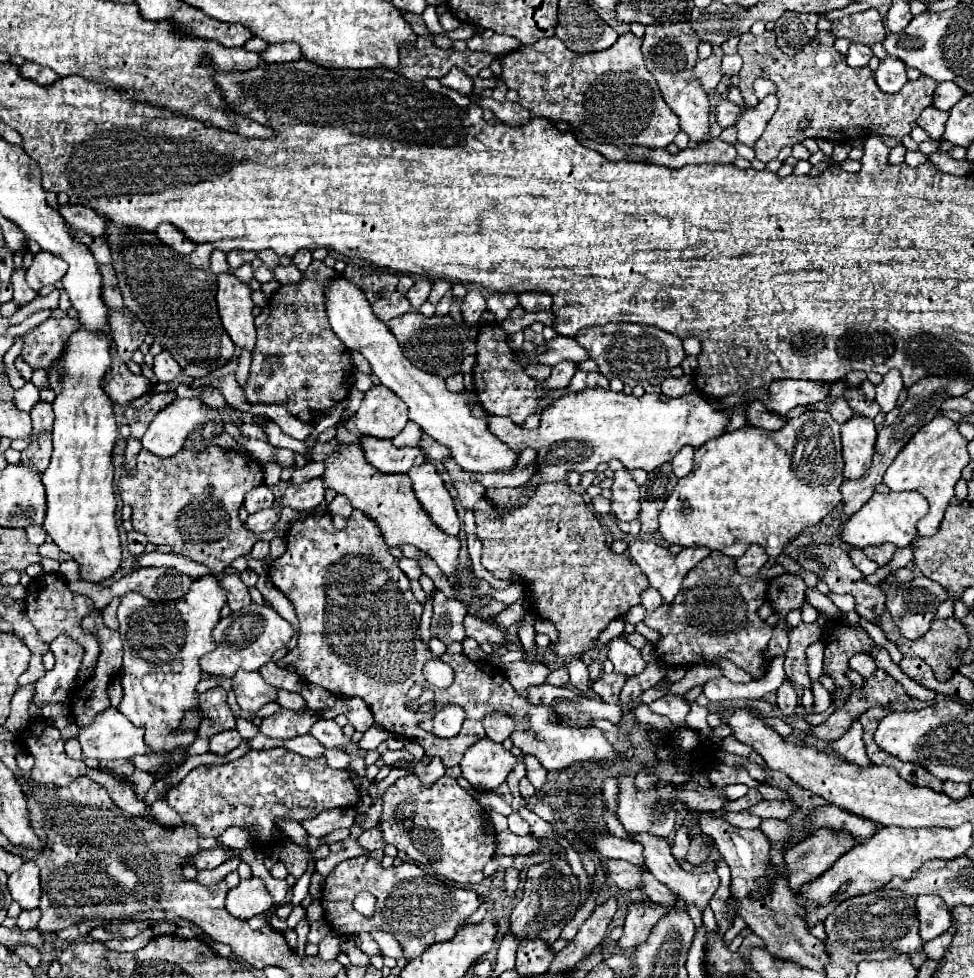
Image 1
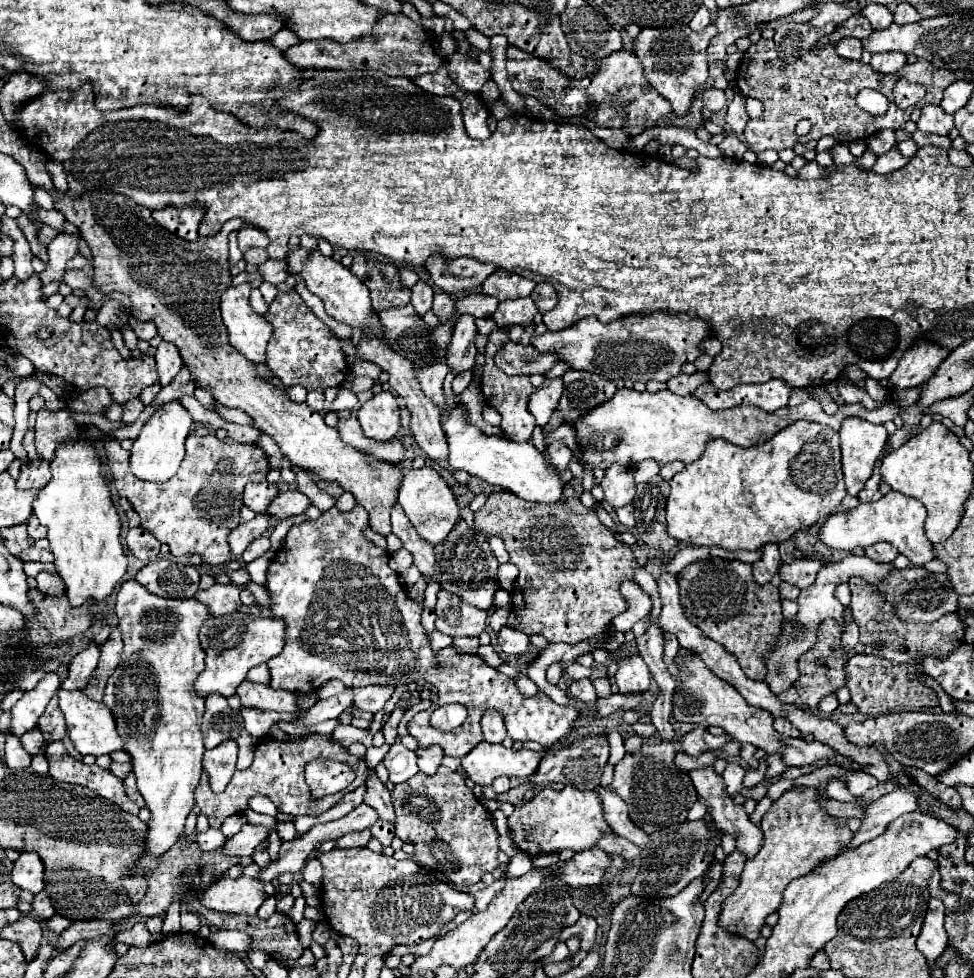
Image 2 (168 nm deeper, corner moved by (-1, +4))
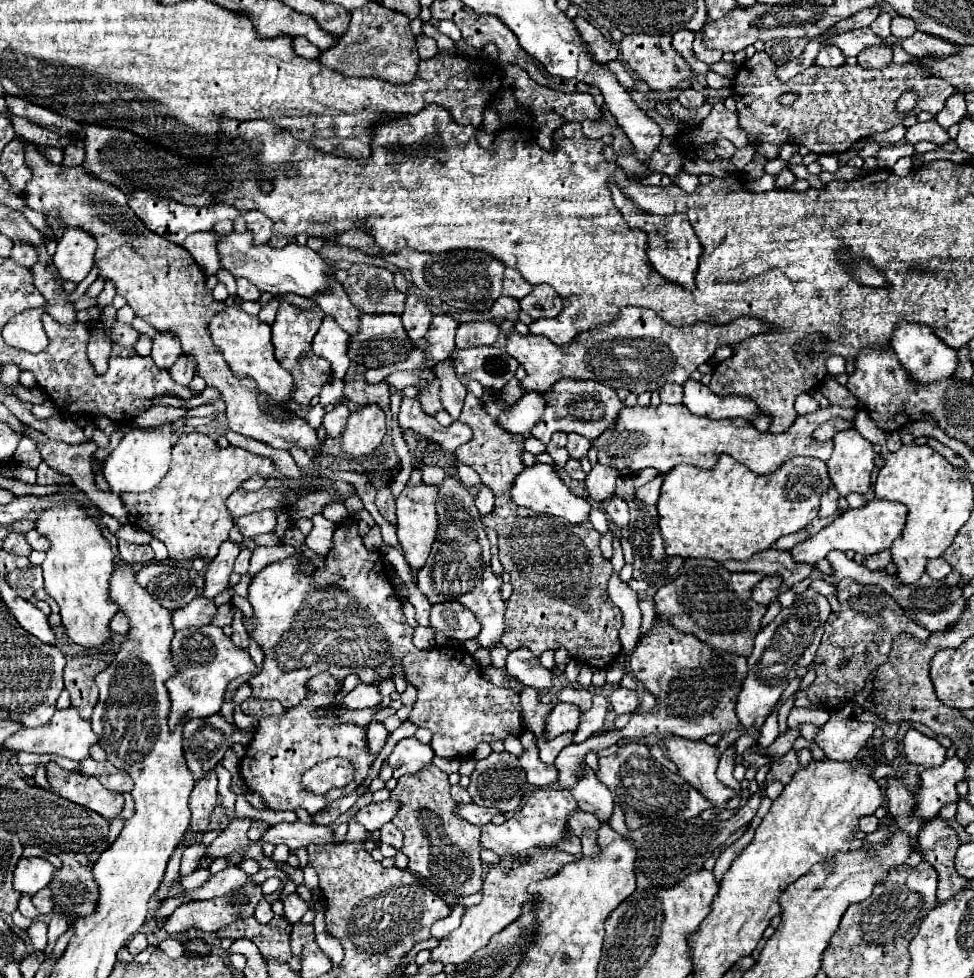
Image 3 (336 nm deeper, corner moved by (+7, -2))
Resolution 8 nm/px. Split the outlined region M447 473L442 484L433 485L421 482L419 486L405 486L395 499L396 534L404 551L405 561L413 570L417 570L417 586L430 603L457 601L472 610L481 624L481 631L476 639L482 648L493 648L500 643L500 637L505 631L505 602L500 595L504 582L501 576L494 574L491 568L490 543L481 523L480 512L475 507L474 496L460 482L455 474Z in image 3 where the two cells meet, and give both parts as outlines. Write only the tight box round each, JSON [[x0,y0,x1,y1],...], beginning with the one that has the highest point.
[[417,473,505,648],[395,482,439,570]]

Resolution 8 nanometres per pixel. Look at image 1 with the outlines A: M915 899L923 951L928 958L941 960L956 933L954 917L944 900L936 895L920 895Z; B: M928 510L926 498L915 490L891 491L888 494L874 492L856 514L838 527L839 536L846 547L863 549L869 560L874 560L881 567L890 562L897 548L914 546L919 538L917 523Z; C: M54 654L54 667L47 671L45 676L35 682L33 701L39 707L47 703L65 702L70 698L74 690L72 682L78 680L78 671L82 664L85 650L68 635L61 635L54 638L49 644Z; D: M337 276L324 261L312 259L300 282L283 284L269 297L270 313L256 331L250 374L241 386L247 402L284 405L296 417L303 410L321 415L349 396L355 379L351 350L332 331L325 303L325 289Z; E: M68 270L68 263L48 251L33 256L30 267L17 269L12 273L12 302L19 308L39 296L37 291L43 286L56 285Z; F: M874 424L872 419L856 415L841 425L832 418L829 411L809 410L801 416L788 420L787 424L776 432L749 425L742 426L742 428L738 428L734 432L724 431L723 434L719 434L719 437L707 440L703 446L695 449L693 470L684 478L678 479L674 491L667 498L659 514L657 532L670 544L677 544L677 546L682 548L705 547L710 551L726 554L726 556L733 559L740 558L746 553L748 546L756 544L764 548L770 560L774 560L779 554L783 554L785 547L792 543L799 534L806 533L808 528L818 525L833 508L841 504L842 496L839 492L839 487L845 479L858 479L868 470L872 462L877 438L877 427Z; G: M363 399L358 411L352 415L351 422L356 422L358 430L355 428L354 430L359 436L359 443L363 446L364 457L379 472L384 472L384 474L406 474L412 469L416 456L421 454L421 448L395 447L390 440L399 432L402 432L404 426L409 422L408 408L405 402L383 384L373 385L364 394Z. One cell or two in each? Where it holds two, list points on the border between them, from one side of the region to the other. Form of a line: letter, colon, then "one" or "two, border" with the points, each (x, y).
A: two, border (951, 917), (949, 925), (941, 934), (923, 943)
B: two, border (897, 547), (892, 543), (883, 542), (862, 548)
C: one
D: one
E: two, border (25, 268), (25, 281), (36, 291)
F: two, border (841, 425), (840, 445), (843, 461), (842, 475), (844, 479)
G: two, border (359, 436), (374, 437), (389, 439)

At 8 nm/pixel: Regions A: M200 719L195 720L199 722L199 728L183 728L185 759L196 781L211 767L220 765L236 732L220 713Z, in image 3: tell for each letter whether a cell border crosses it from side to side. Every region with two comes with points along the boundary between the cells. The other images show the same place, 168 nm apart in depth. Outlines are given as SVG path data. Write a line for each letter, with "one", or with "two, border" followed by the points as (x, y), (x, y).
A: one

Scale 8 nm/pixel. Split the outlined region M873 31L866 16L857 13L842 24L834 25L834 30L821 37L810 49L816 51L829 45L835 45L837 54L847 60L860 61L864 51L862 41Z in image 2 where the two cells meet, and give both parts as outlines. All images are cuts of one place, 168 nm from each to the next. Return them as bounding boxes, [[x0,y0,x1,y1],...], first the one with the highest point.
[[810,13,873,51],[835,37,864,61]]

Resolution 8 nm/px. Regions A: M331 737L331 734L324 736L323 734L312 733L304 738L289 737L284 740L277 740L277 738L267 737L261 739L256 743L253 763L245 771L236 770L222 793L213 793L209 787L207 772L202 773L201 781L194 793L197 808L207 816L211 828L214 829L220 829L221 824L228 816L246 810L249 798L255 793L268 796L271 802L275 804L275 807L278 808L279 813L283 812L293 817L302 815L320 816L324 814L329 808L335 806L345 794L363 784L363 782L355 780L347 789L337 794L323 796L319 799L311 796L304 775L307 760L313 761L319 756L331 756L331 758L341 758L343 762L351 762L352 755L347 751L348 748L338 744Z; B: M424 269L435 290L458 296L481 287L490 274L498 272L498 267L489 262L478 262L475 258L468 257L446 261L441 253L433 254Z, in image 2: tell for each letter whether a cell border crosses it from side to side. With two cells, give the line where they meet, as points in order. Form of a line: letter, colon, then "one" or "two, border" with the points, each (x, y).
A: one
B: one

